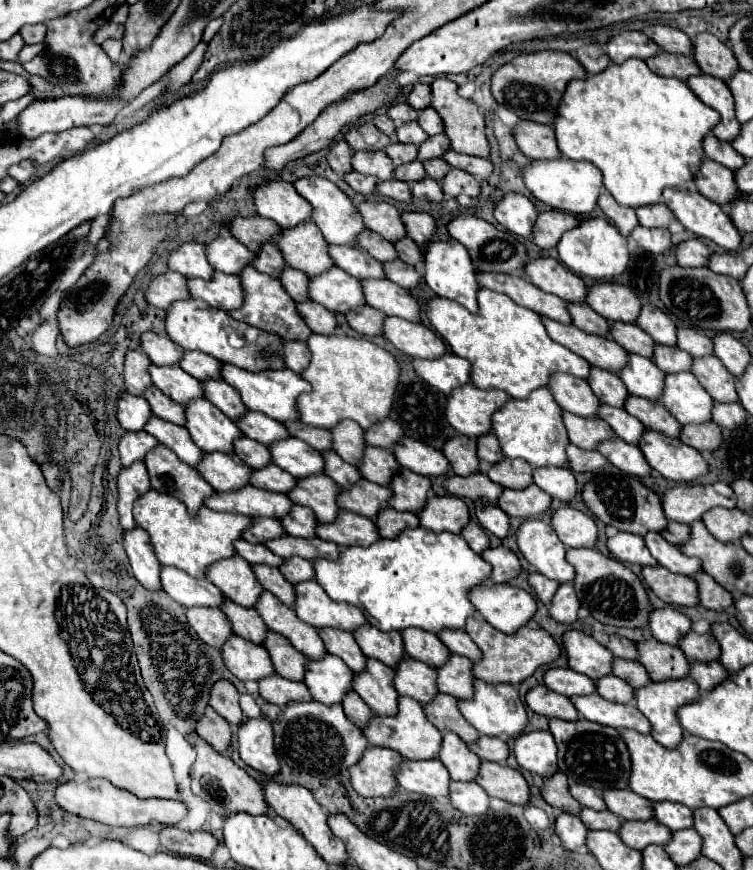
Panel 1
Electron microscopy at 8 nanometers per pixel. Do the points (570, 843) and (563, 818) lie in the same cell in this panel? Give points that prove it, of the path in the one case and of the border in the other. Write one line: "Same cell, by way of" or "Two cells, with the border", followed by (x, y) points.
Same cell, by way of (565, 831)

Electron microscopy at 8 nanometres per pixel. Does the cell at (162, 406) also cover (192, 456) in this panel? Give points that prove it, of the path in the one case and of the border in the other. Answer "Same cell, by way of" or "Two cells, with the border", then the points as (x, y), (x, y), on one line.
Two cells, with the border (153, 416), (160, 417), (160, 419), (163, 419), (164, 421), (169, 421), (170, 423), (175, 423), (176, 425), (181, 425), (182, 427), (185, 427)

